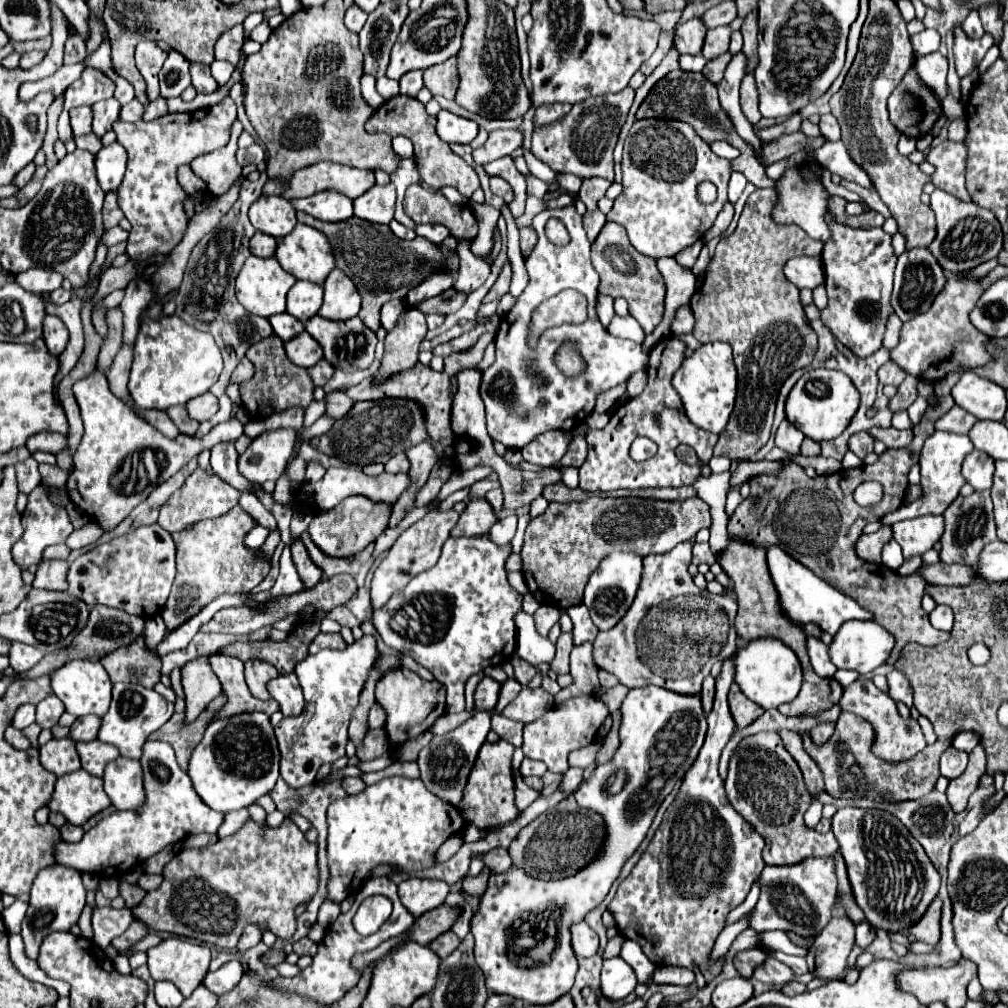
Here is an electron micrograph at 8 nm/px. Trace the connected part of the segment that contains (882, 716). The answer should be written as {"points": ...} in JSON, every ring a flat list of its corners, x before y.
{"points":[[857,678,853,684,849,684,847,688,843,688,843,696,839,700,841,712,851,712,857,714,861,718,865,718,867,722,873,724,875,730,875,740,873,740,873,754,885,762,901,762,901,760,911,760,917,752,921,752,927,742,923,738,923,732,917,724,915,718,903,718,897,712,895,702,881,692,869,678]]}

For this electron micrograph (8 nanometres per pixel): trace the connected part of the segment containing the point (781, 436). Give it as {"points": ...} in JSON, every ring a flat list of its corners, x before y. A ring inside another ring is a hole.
{"points":[[783,420,781,426,777,428,777,434,775,434,775,446,789,452,791,456,797,456,803,438,805,436,797,428,793,428,787,420]]}

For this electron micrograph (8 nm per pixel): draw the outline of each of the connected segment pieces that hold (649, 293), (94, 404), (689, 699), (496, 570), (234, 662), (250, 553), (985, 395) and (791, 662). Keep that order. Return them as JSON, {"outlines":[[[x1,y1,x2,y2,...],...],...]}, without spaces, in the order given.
{"outlines":[[[607,222,599,232,597,240,591,246,591,264,599,274,599,294,609,294,613,298,621,296,629,304,629,314,641,324,645,332,653,332,653,328,661,322,665,310,665,282,661,272,655,266,651,256,637,252,627,238,625,228,615,222]],[[91,372,85,376,85,380,77,380,73,384,73,392,77,398,77,404,81,408,81,418,85,426,83,440,75,452,75,466,67,480,67,492,73,504,77,504,81,510,85,510,95,522,99,520,99,526,103,530,113,530,137,504,141,504,163,480,169,480,173,474,177,474,193,456,197,456,203,450,201,438,179,434,177,438,167,438,159,430,155,430,151,424,147,424,143,418,133,414,133,410,121,402,111,390,107,376,103,372]],[[659,686,633,688,629,690,627,698,621,704,621,714,623,714,621,730,619,730,621,746,617,754,607,764,597,766,593,774,587,780,583,780,583,784,575,792,575,800,581,808,601,812,605,816,605,824,609,824,609,844,605,844,605,852,601,852,601,856,593,864,589,864,589,868,585,868,585,872,577,872,577,876,565,880,551,880,551,882,533,880,531,876,525,876,521,868,513,868,513,866,505,874,489,876,487,890,481,898,481,908,471,920,471,932,475,936,475,960,485,974,485,984,491,994,509,994,513,998,523,1000,525,1004,551,1004,553,1000,557,1000,559,996,571,990,577,974,577,960,573,948,569,946,569,924,573,924,573,920,583,920,583,916,589,910,597,908,597,904,605,898,613,880,619,876,621,866,645,838,657,814,659,804,673,790,673,786,685,776,685,772,693,766,703,746,707,720,699,696,677,694]],[[481,536,477,540,449,538,443,544,441,558,433,568,417,574,401,592,395,592,381,610,373,612,371,624,375,626,381,640,387,646,415,658,415,662,421,666,429,668,437,682,445,686,447,712,465,710,463,688,469,676,483,672,487,666,501,666,515,654,517,630,513,616,517,610,521,610,523,596,507,582,505,560,509,554,511,546,497,546,489,540,489,536]],[[211,654,209,656,211,664,213,664,213,672,217,674,225,694,229,696,229,702,225,704,225,708,221,708,219,716,235,716,235,714,243,714,243,712,265,712,267,716,271,716,273,712,279,710,279,704,275,700,257,700,251,696,245,676,243,676,243,662,231,656,221,656,221,654]],[[237,506,217,520,201,520,171,534,177,546,177,576,171,596,161,610,167,632,199,614,217,596,251,592,265,578,269,572,269,560,255,558,255,550,243,546,243,538,253,526,257,526,257,522]],[[975,372,961,374,959,382,951,388,951,396,957,406,965,408,979,420,1003,420,1005,416,1005,390]],[[753,640,743,644,735,656,735,684,741,692,759,704,763,710,779,708,785,702,795,700,801,690,801,664,797,656,779,640]]]}

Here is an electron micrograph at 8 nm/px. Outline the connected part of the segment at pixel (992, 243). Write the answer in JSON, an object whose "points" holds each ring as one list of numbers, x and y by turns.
{"points":[[935,190,931,194,931,210,935,212,937,220,937,236,927,248,947,274,957,274,977,268,979,264,997,258,997,254,1001,252,1003,234,1001,234,1001,224,993,212,977,206,975,202,961,202,955,196,949,196,947,192,941,190]]}

